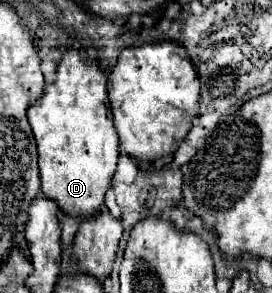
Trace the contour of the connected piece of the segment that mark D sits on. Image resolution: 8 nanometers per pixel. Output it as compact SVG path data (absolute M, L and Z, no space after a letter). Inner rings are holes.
M68 47L56 67L56 81L54 85L48 83L40 99L36 99L28 107L28 121L32 125L36 143L38 143L38 157L40 157L40 179L42 179L42 193L54 199L60 209L74 217L88 217L100 211L104 201L104 193L112 183L116 161L118 161L118 135L112 123L112 111L108 101L108 77L102 69L98 59L86 59L82 51Z

